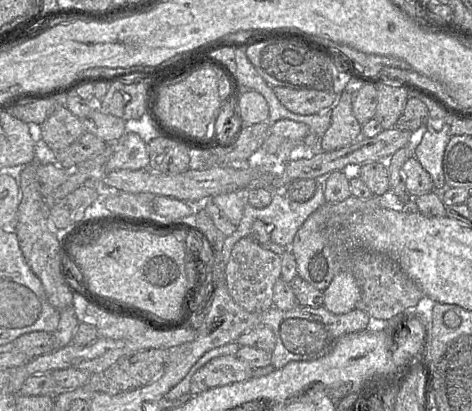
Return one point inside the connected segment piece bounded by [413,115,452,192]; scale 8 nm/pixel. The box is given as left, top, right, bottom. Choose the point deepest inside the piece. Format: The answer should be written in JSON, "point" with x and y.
{"point":[430,151]}

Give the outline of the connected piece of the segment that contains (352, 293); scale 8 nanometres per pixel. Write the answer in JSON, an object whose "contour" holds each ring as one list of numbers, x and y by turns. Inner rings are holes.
{"contour":[[349,272,337,274,323,293,323,307,336,315,347,314,355,309,360,298,359,286]]}

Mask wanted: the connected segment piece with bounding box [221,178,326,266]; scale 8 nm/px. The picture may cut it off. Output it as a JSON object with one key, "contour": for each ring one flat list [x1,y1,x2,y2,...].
{"contour":[[316,178,315,180,316,191,313,197,307,202,294,202,285,197,281,191,274,191,271,203,264,208,256,208,251,204,246,203,243,217,237,230,225,238,224,245,221,250,223,264,225,266,227,265,234,245,243,237,250,236,252,224,256,220,261,220,264,223,273,226,273,230,271,232,271,242,284,246,285,248,290,248,296,233,306,219,325,204,324,188,326,178]]}

